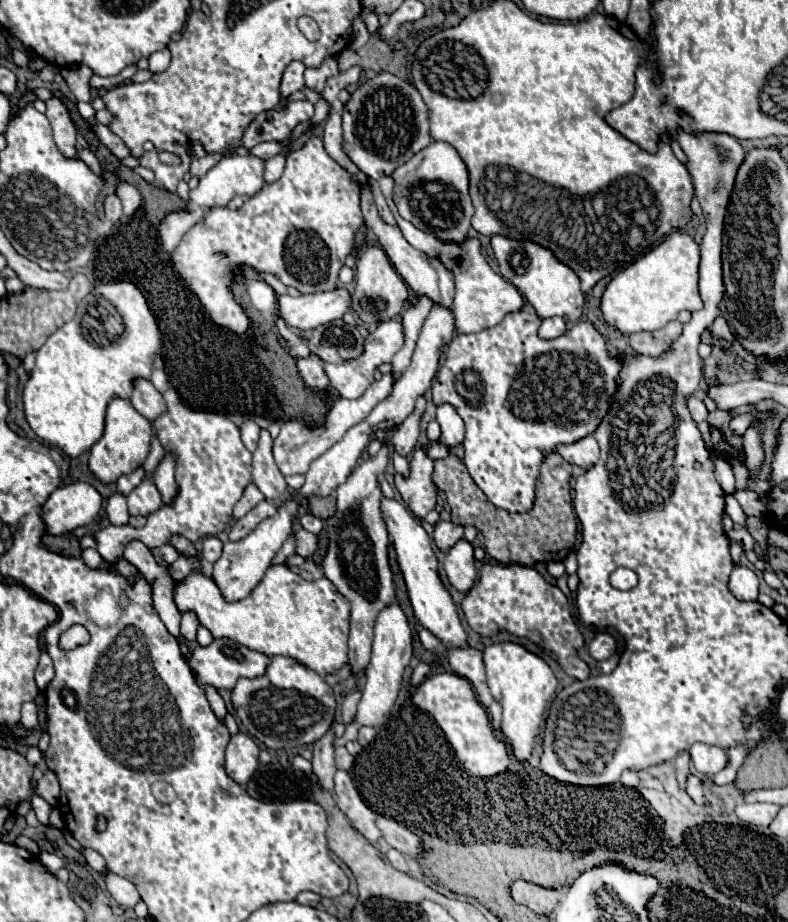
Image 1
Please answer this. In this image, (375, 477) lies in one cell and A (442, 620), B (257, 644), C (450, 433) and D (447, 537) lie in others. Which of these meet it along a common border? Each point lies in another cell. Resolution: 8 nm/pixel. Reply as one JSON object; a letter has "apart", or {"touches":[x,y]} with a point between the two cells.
{"A":{"touches":[384,521]},"B":{"touches":[349,612]},"C":"apart","D":"apart"}

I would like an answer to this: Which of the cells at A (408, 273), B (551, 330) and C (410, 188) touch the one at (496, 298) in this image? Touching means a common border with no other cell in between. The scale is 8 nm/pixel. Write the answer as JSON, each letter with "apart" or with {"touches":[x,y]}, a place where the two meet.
{"A":{"touches":[433,258]},"B":"apart","C":{"touches":[414,224]}}

